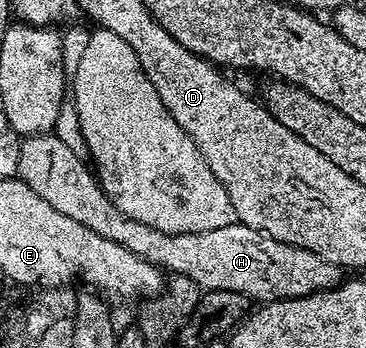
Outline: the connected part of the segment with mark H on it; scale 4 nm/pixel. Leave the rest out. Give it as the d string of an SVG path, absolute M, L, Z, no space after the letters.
M54 132L32 134L20 141L17 151L19 158L18 177L23 179L41 200L49 200L57 212L69 216L69 220L77 220L77 224L85 224L97 236L105 236L105 240L113 240L113 244L121 244L121 248L129 248L138 258L144 258L147 262L154 263L171 274L184 274L189 280L195 282L196 287L203 290L228 290L229 292L241 292L249 300L256 298L256 303L266 304L280 302L286 298L303 298L307 294L313 294L316 290L327 290L330 286L338 286L344 281L344 271L337 264L317 256L317 252L309 252L305 248L294 244L278 242L276 238L270 238L262 233L242 224L222 226L209 232L197 232L196 234L166 234L157 228L149 228L149 224L141 224L137 220L127 218L111 202L111 196L104 192L99 185L92 167L83 160L73 156L66 144L57 138Z

